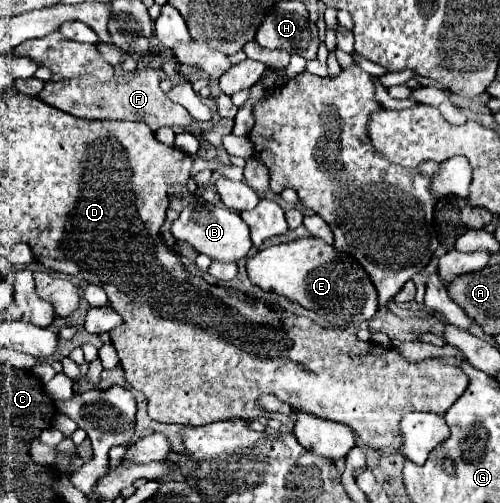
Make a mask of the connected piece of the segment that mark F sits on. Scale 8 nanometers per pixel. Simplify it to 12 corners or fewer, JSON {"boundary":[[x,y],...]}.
{"boundary":[[156,69],[106,83],[46,81],[38,97],[80,119],[188,127]]}

